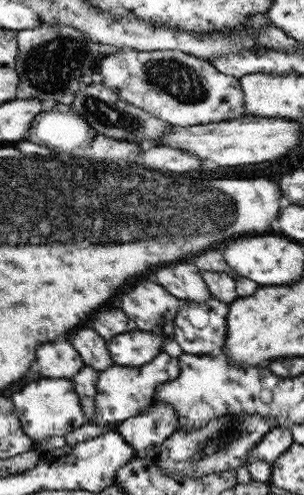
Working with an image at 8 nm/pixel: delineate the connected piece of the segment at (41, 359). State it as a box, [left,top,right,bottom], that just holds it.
[35,343,85,378]

